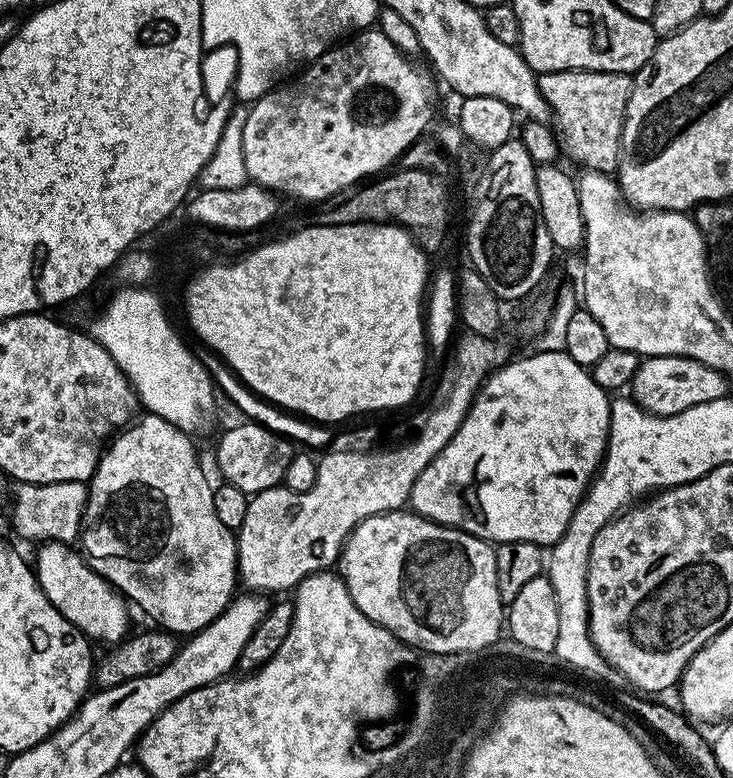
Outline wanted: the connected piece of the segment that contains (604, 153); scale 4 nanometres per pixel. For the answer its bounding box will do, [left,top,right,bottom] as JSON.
[536,72,633,173]

